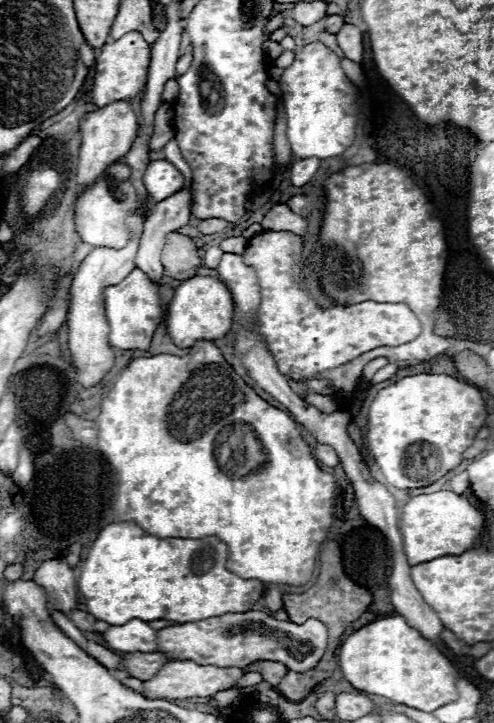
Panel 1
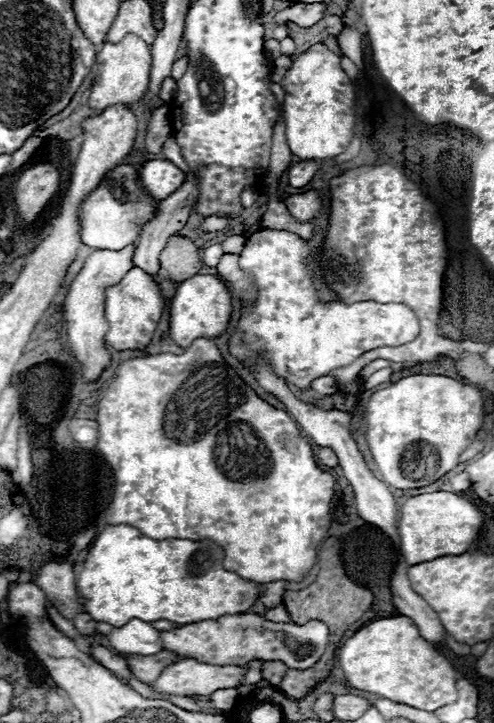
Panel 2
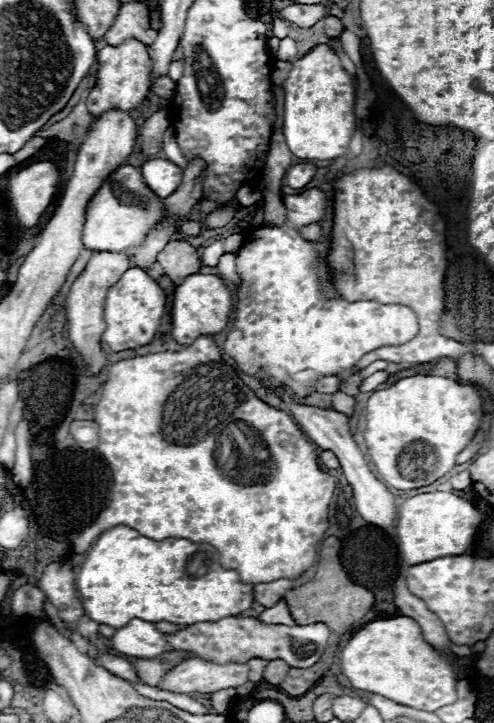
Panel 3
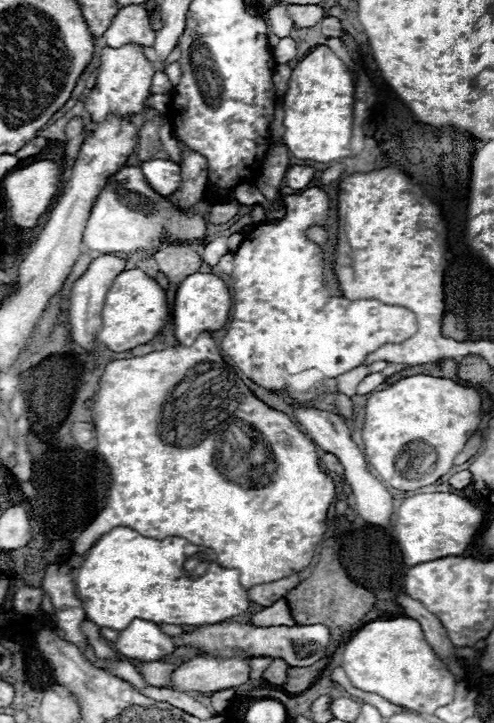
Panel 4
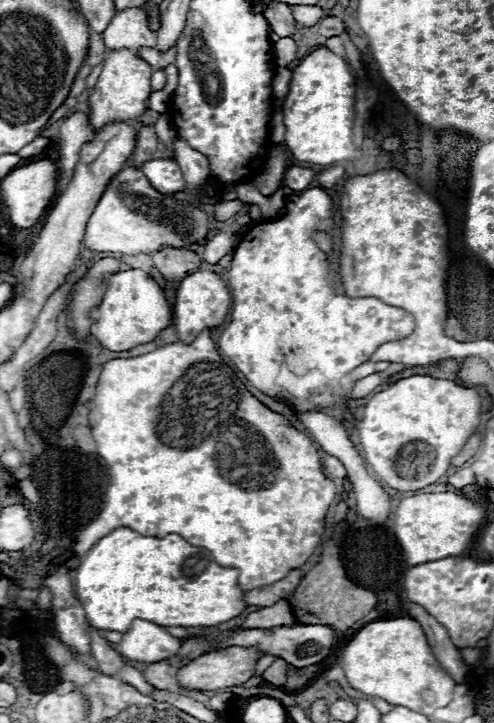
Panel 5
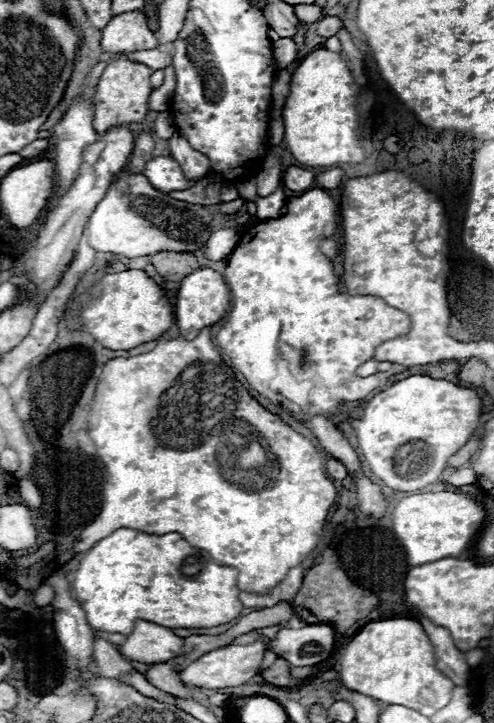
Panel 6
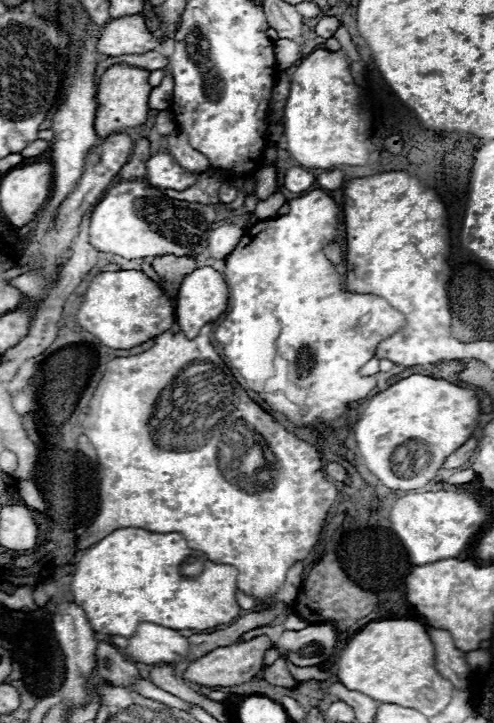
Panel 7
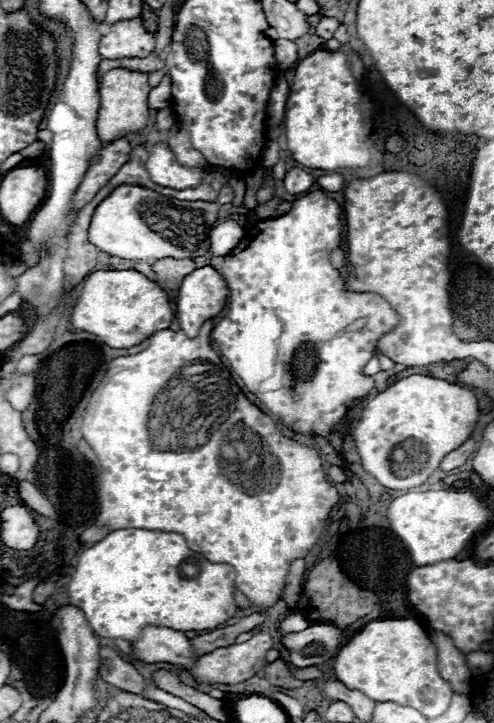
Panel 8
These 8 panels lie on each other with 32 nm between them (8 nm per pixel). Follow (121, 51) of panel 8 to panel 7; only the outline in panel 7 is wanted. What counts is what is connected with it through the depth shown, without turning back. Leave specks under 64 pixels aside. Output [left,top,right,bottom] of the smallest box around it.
[98,14,158,58]

